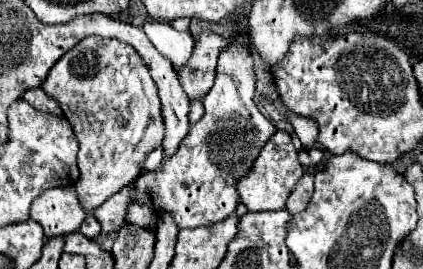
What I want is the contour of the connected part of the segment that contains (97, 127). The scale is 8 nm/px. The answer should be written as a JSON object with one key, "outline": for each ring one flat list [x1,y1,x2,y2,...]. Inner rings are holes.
{"outline":[[90,36,68,50,48,72,42,88,54,96,64,116,74,126,80,142,80,178,74,184,80,206,90,214,110,196,134,182,146,156,162,144,162,110,158,88,146,64,130,44,112,38]]}

